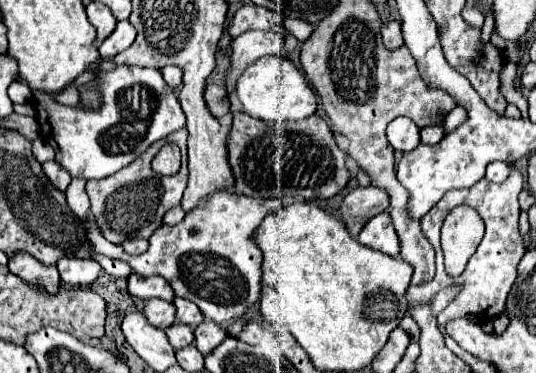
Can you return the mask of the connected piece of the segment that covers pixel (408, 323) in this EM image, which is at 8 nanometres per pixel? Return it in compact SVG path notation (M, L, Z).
M405 315L405 317L401 319L401 323L399 323L399 325L401 325L409 335L411 335L411 339L413 339L413 341L419 341L419 333L421 333L421 331L419 331L419 325L415 323L415 319L413 319L413 317Z

